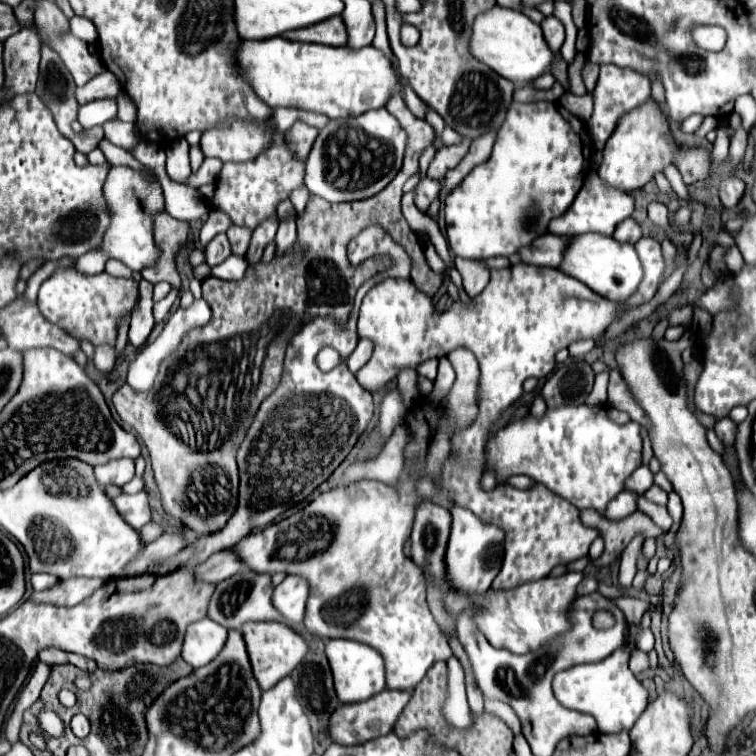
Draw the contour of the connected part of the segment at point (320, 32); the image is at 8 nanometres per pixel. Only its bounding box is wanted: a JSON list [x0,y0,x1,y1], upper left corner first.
[285,15,347,47]

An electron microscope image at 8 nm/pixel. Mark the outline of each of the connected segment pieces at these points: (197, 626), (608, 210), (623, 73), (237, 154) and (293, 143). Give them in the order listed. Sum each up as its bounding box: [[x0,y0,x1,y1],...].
[[181,617,227,669],[547,171,635,237],[589,65,651,141],[199,119,269,161],[287,121,319,161]]

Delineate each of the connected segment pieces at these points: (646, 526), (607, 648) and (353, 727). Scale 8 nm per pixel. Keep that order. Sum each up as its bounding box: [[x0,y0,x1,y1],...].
[[591,511,665,568],[457,593,625,747],[329,691,409,745]]

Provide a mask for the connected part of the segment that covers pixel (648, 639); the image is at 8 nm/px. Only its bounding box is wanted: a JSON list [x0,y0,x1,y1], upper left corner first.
[635,630,655,652]

